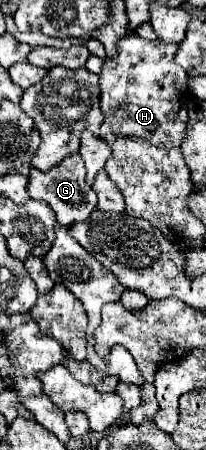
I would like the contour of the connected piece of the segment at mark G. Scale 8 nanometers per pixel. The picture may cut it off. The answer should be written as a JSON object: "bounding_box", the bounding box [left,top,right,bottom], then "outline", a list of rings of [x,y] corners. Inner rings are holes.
{"bounding_box":[28,155,96,227],"outline":[[[70,155],[66,159],[62,159],[54,169],[50,171],[38,171],[32,169],[30,173],[30,183],[28,183],[28,193],[32,199],[38,201],[46,201],[54,213],[56,219],[62,227],[70,227],[78,221],[86,221],[90,217],[90,213],[96,209],[96,193],[94,189],[86,183],[86,169],[84,169],[84,161],[78,155]]]}

